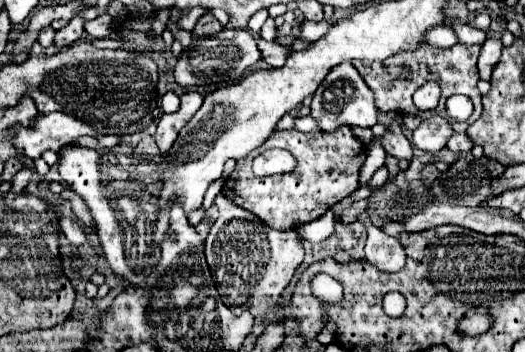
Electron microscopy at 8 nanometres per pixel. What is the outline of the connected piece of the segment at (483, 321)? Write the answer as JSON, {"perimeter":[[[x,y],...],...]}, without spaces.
{"perimeter":[[[472,310],[462,320],[462,332],[470,334],[470,336],[486,332],[490,326],[492,326],[492,318],[482,310]]]}

